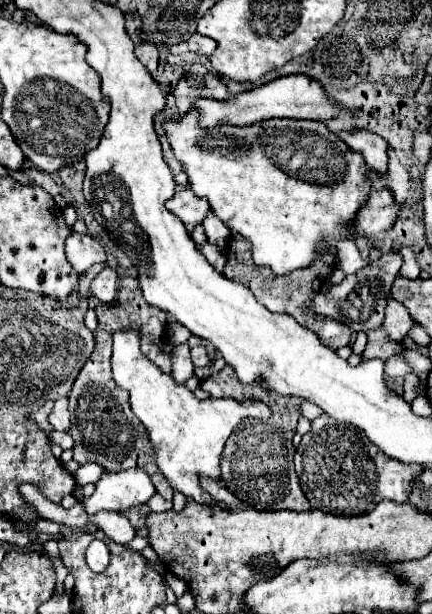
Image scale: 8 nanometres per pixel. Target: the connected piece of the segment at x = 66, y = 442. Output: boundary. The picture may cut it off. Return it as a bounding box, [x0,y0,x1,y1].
[49,431,73,449]

